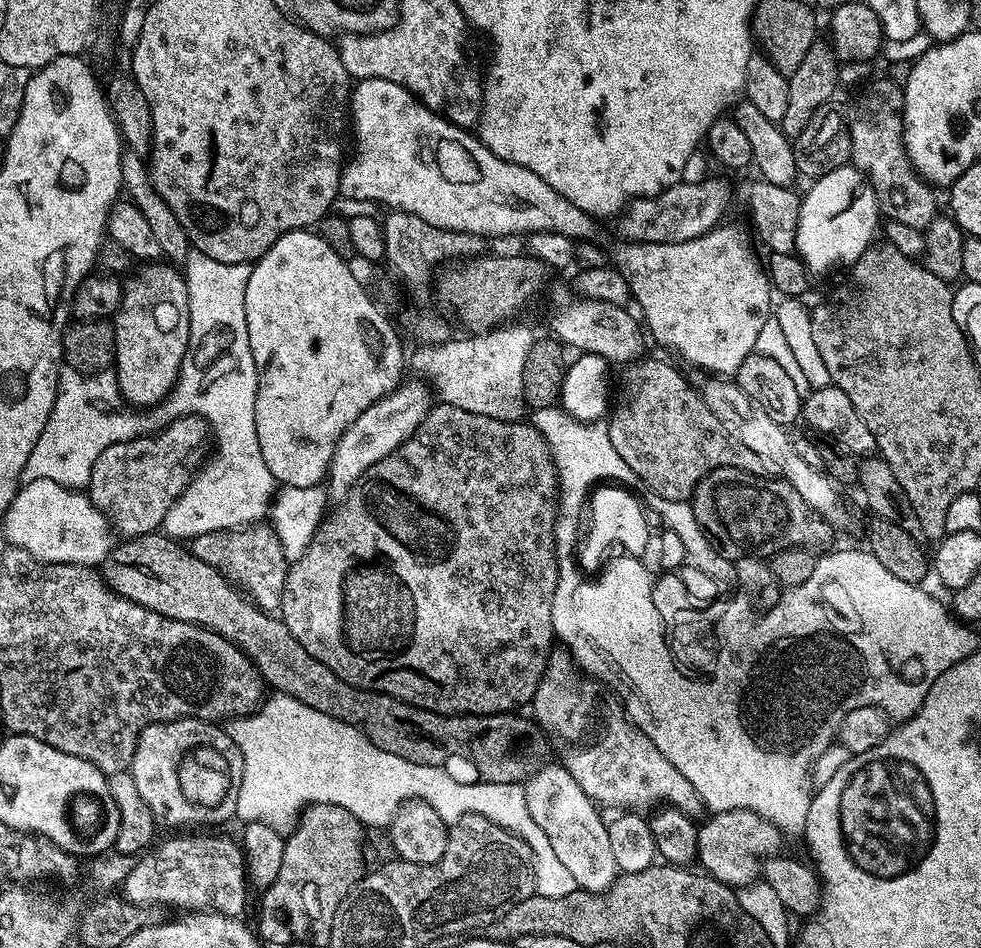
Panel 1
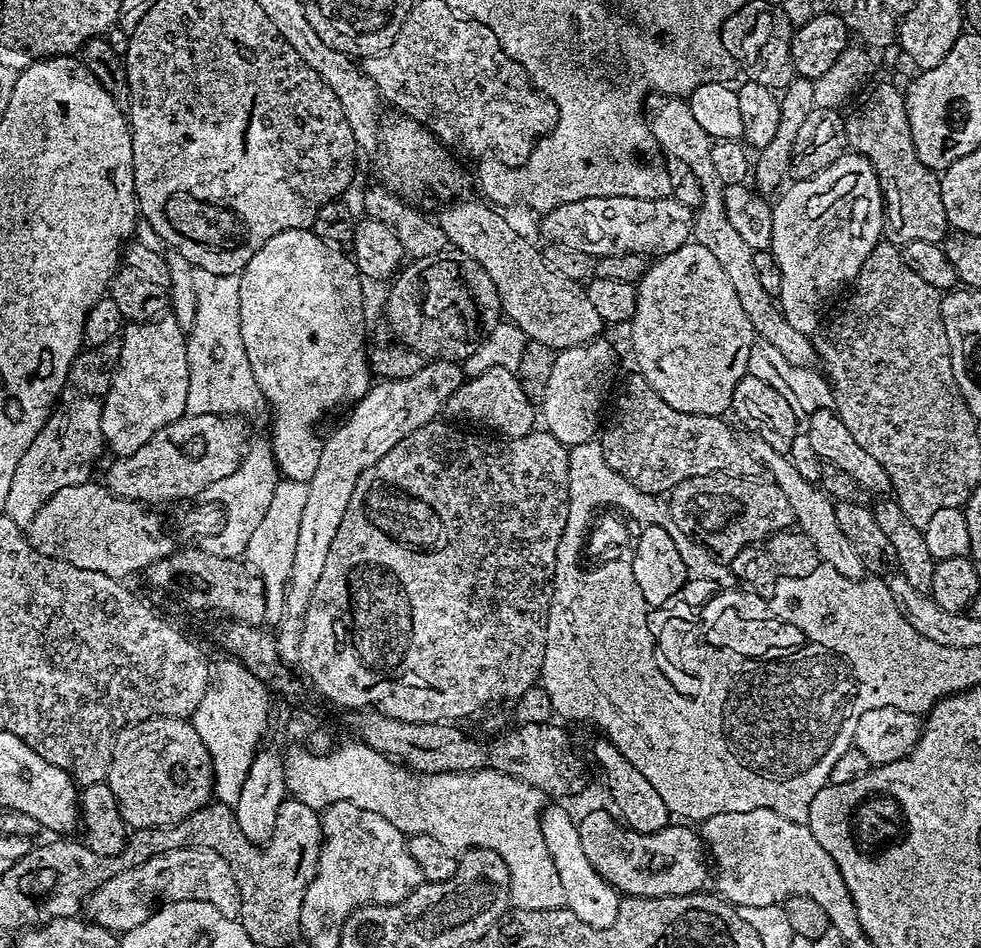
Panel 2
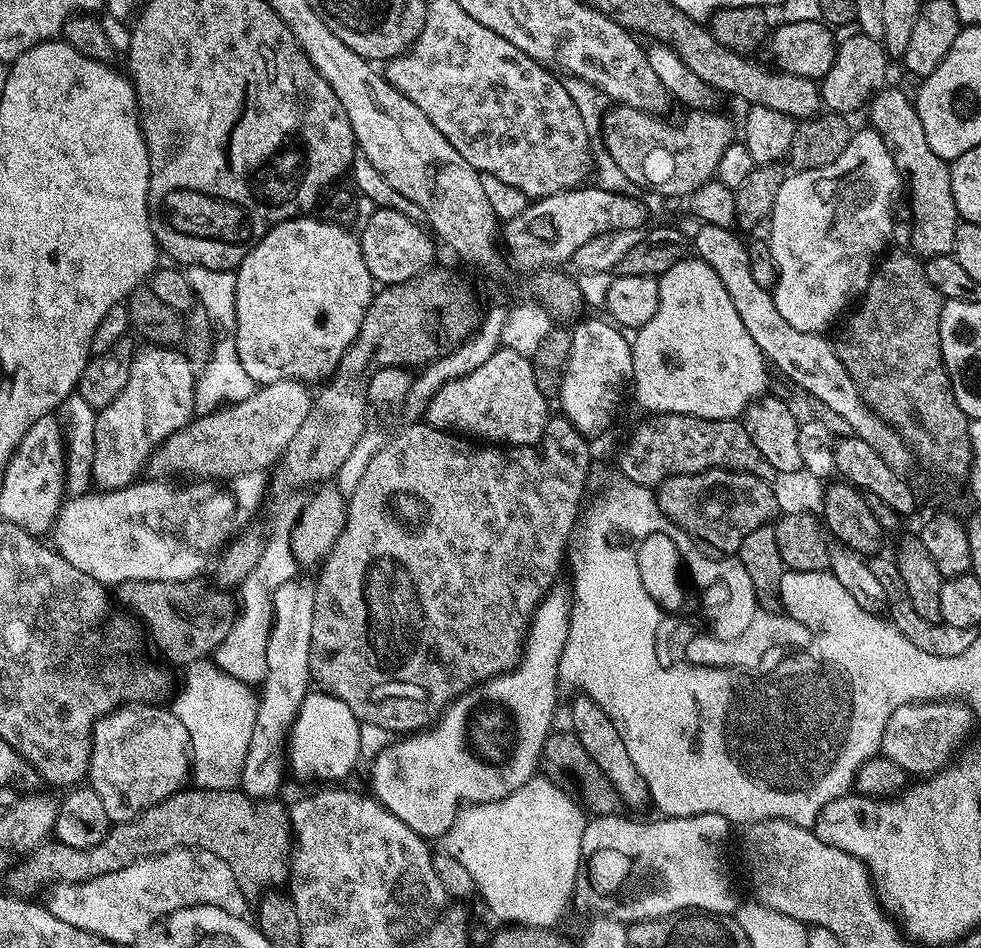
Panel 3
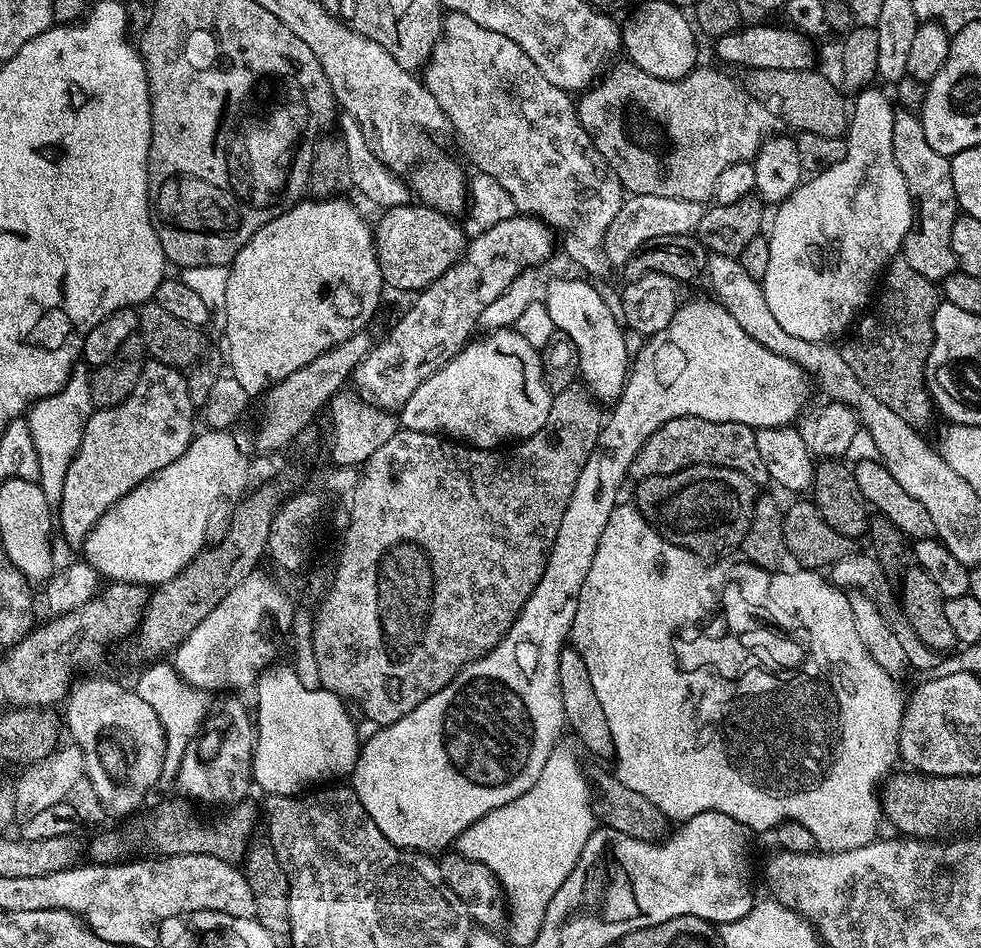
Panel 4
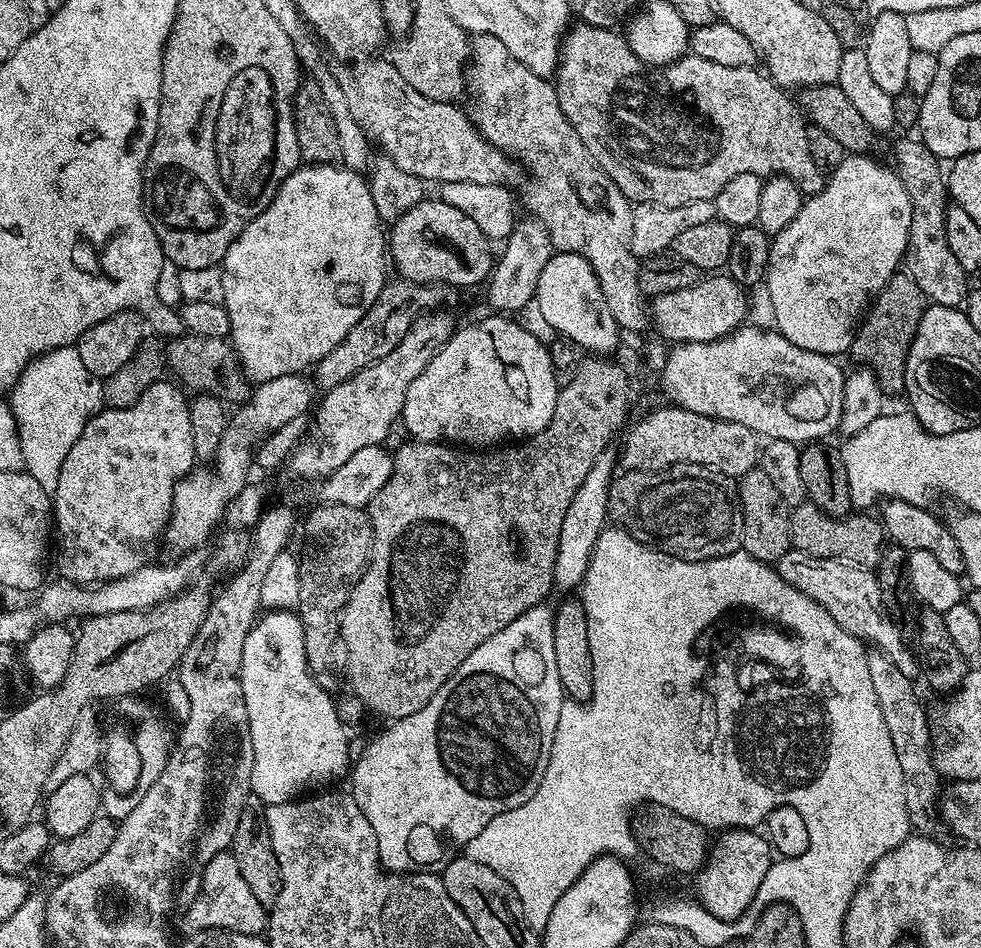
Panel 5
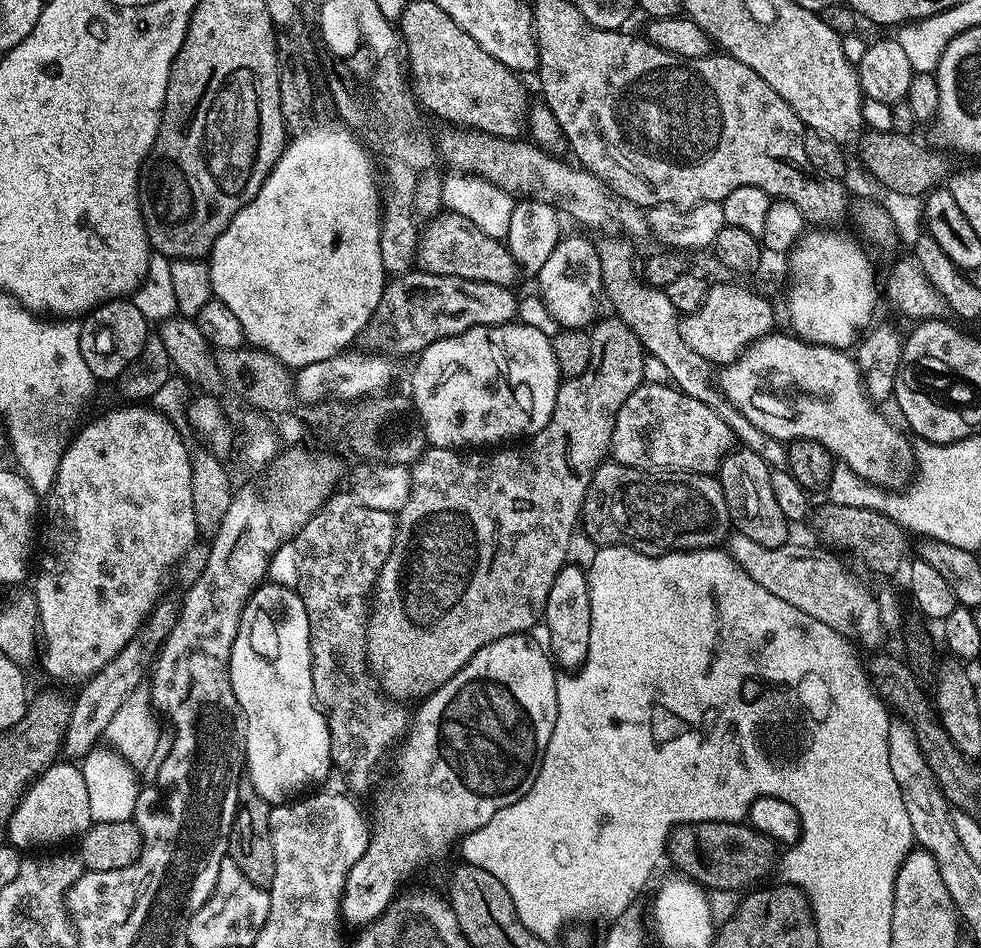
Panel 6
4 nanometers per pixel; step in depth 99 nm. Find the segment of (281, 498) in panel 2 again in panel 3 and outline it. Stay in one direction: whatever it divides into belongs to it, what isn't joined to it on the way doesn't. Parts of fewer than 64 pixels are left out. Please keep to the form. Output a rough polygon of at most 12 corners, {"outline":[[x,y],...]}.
{"outline":[[301,499],[272,516],[258,562],[239,585],[238,615],[212,655],[263,683],[276,629],[274,592],[295,579],[291,531]]}

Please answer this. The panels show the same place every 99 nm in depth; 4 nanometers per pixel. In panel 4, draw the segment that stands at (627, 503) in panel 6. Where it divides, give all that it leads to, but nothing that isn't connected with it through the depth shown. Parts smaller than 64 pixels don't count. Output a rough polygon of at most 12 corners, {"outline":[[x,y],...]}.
{"outline":[[695,464],[637,485],[636,509],[697,558],[743,545],[746,474]]}

